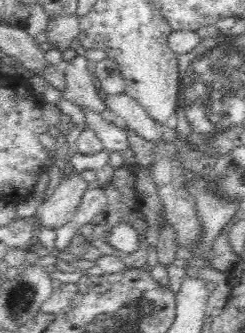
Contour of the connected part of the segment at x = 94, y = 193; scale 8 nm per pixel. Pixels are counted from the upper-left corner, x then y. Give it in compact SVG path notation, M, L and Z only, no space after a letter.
M101 187L88 188L82 196L81 204L77 207L77 212L74 212L73 218L65 227L53 231L57 237L55 241L56 252L60 253L61 250L65 250L75 235L81 232L81 228L85 224L89 224L98 214L101 214L107 205L108 196Z

